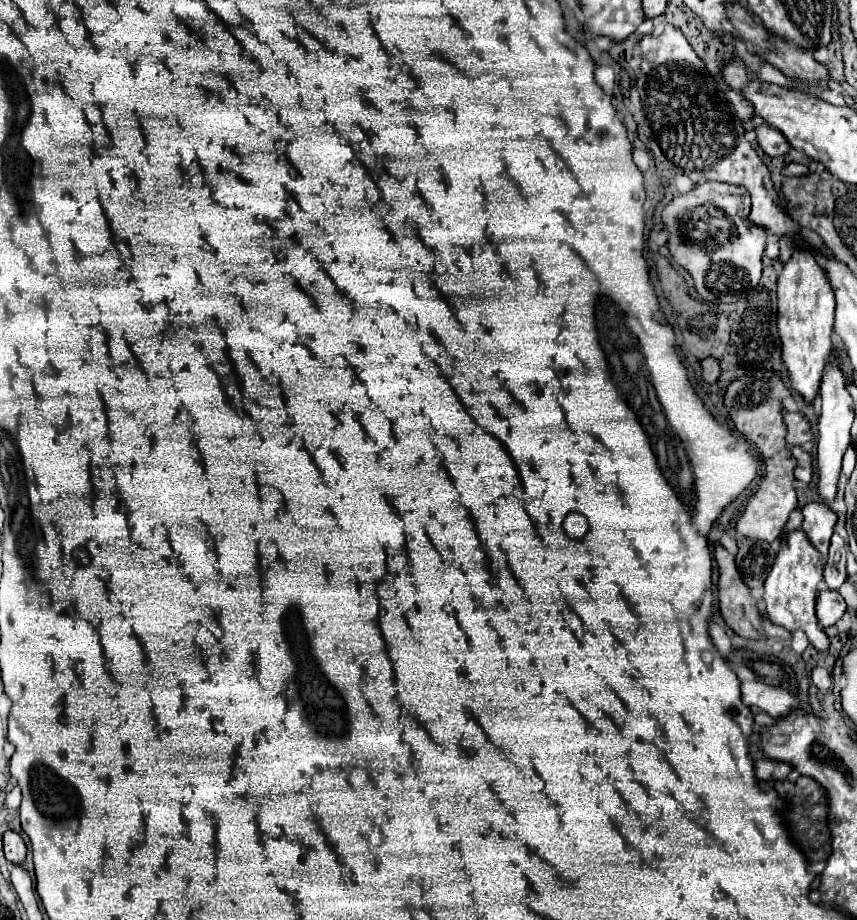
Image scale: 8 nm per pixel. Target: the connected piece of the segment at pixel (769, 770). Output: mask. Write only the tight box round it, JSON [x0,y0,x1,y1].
[755,759,781,779]

